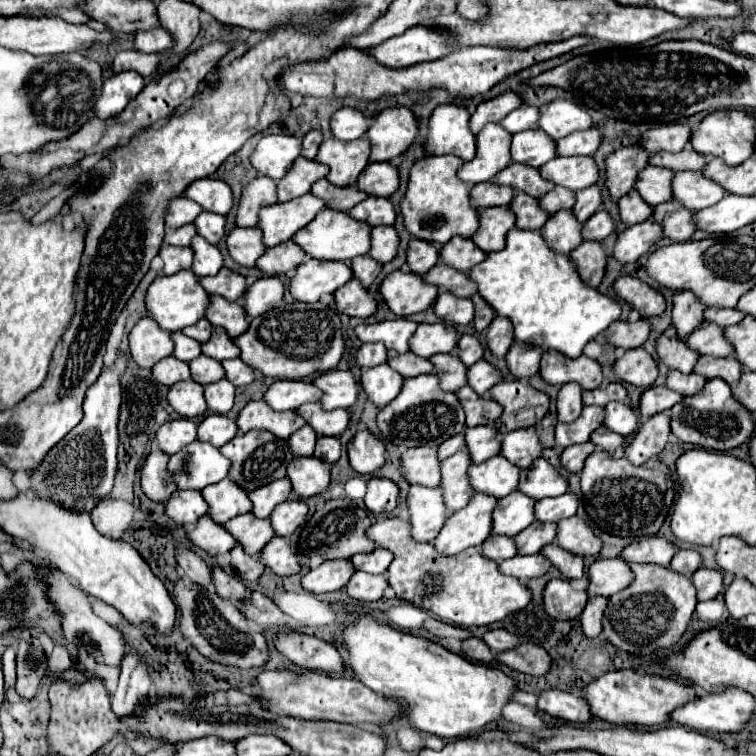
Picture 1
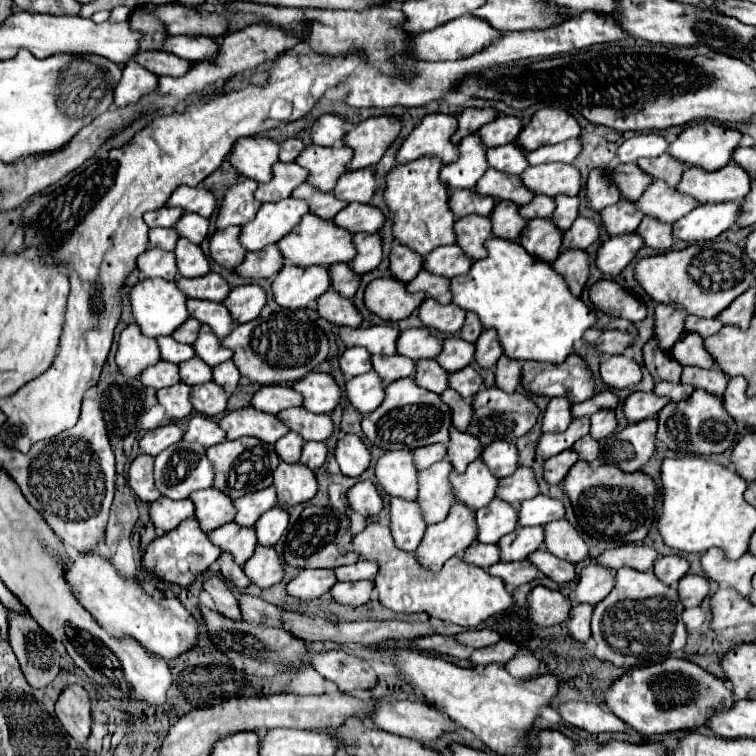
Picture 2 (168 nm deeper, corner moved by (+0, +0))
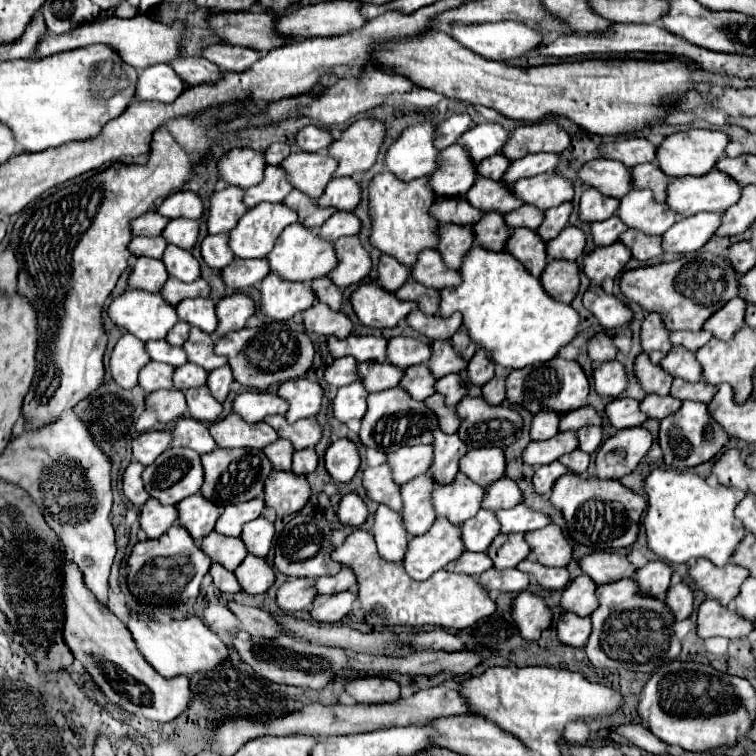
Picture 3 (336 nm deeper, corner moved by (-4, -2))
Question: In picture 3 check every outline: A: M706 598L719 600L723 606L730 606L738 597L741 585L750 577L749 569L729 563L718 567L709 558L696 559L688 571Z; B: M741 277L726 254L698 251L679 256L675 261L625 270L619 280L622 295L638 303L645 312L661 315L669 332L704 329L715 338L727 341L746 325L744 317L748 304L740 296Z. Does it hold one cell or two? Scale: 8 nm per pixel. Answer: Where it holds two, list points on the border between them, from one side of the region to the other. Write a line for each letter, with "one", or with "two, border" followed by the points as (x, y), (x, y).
A: one
B: two, border (739, 296), (735, 296), (721, 306), (702, 325), (703, 328)

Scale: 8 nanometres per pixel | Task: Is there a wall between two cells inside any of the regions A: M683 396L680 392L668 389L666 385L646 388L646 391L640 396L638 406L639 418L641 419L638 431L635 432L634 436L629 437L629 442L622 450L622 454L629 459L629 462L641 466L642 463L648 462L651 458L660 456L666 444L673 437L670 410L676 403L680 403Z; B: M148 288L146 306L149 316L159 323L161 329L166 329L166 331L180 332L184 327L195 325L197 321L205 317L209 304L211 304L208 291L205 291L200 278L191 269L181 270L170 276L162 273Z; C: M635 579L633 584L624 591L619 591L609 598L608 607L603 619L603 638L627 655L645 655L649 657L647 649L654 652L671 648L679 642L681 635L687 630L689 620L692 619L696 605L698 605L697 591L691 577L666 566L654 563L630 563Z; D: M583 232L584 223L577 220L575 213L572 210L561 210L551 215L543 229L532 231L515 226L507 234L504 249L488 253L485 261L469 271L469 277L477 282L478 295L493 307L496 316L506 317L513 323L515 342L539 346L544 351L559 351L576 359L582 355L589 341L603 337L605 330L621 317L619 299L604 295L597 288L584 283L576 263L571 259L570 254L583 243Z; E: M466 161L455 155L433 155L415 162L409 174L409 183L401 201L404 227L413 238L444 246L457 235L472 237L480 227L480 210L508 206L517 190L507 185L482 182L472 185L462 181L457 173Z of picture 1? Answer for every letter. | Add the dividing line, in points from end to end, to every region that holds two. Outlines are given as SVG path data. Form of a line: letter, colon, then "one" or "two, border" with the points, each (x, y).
A: two, border (669, 410), (661, 410), (641, 420)
B: one
C: one
D: two, border (540, 229), (547, 243), (554, 250), (569, 254)
E: two, border (474, 185), (470, 190), (470, 202), (479, 210)

